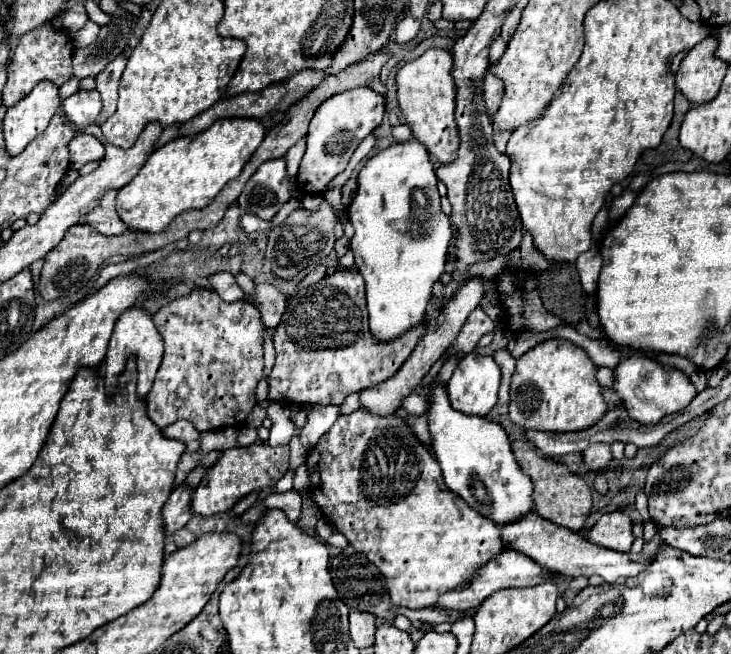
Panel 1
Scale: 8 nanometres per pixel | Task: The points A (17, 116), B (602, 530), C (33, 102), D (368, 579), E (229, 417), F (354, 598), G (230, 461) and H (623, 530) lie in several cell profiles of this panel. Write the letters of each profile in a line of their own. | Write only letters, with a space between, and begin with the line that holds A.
A C
B H
D F
E
G

